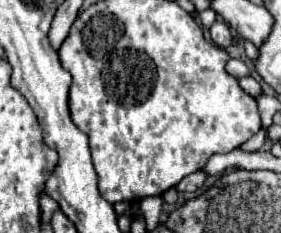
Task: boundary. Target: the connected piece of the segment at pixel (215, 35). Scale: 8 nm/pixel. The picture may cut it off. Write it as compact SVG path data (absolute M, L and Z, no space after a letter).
M217 20L217 22L211 26L211 40L213 40L219 48L227 48L227 46L231 44L229 26L227 26L223 20Z

